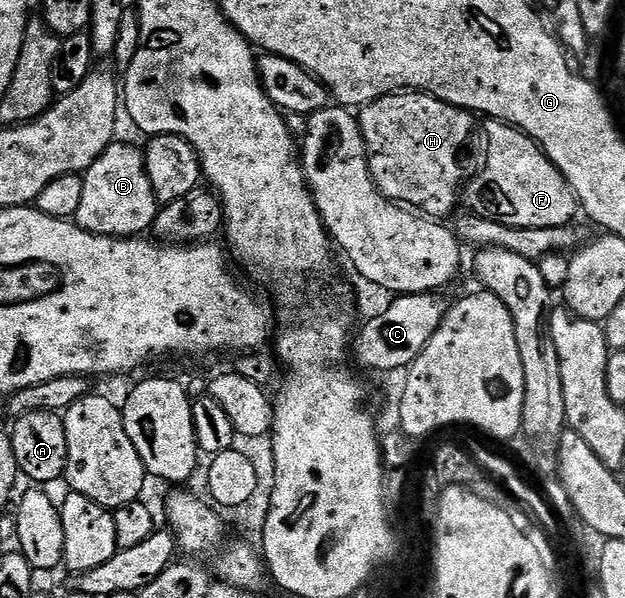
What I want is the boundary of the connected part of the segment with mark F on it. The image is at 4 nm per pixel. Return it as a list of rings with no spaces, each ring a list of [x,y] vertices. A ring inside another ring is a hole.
[[[486,119],[483,124],[483,163],[475,181],[481,188],[490,188],[489,200],[471,204],[478,216],[489,216],[508,228],[546,228],[574,223],[578,215],[577,195],[563,174],[547,158],[545,151],[525,132],[504,124],[502,120]]]

